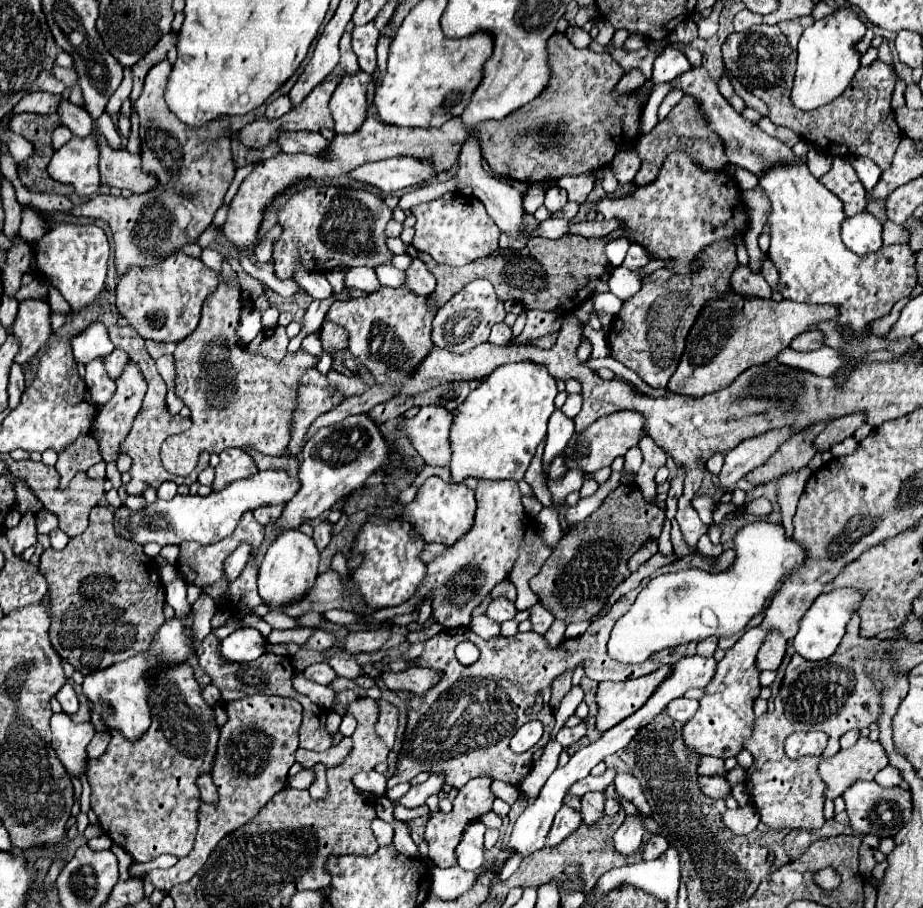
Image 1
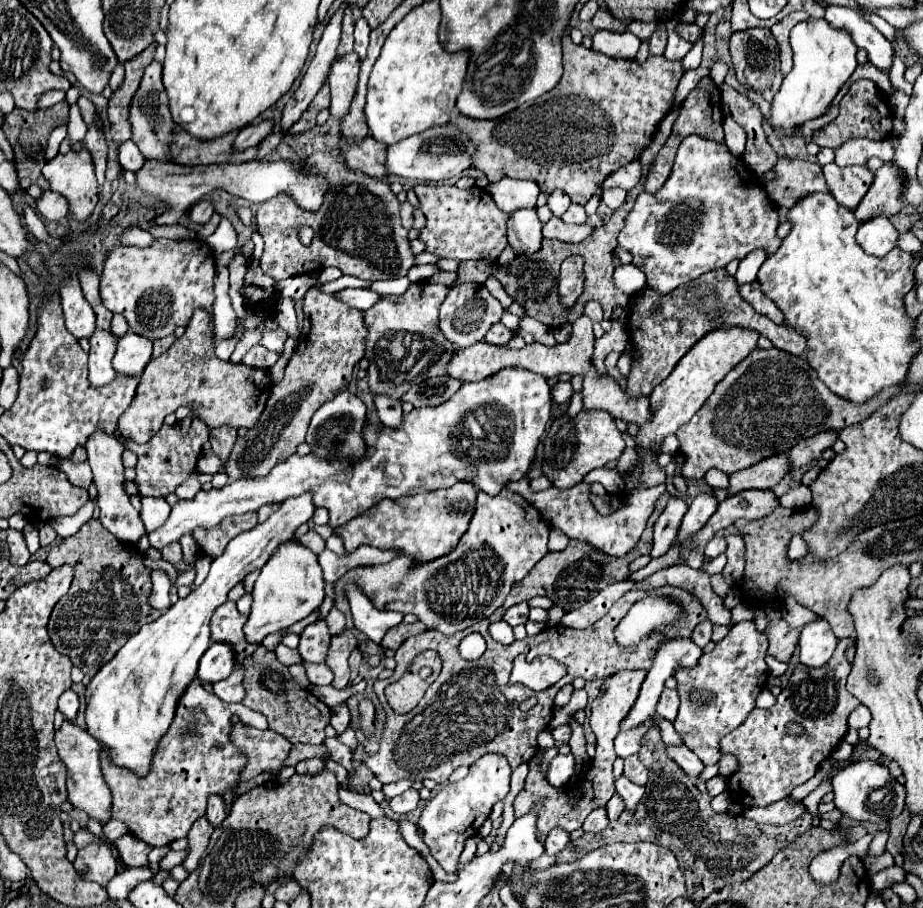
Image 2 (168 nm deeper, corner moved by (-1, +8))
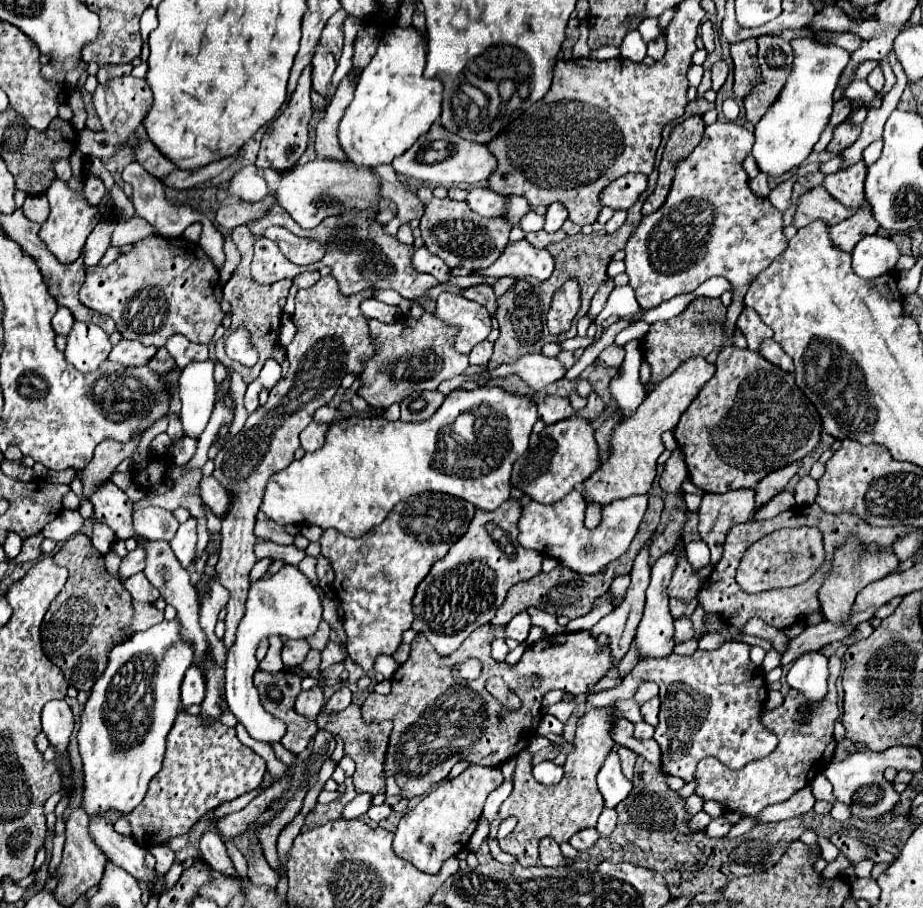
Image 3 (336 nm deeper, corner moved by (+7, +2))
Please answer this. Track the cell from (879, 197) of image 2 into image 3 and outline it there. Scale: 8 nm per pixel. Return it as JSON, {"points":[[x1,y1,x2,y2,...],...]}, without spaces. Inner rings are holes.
{"points":[[864,203,852,217,848,217,846,221,834,225,830,229,832,235,832,243,836,243,836,247,840,247,842,251,852,251,854,245,864,237,864,235,872,235,878,231,878,221,874,219,874,213,870,209,868,203]]}

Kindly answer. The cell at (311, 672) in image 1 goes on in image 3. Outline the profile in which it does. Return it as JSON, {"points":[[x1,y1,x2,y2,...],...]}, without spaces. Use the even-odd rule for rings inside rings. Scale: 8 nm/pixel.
{"points":[[316,685,308,691,302,691,296,699,296,711,300,715,306,715,308,719,316,719,322,705,324,705,324,693,322,693,320,685]]}

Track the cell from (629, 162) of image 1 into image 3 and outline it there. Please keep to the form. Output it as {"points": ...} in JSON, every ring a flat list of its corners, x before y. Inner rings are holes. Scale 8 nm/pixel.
{"points":[[628,173,622,175,620,179,616,179,614,183,610,183,602,193,600,193,600,203,612,209,628,209,638,197,640,193,646,189,648,185,648,177,642,173]]}

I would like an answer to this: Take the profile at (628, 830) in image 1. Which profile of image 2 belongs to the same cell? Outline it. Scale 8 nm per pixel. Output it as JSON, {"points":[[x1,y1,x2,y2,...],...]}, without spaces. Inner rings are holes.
{"points":[[616,777,614,779,614,785,616,785,616,793,622,797,622,801,626,803,626,809,634,809,636,803,642,799,644,795,644,787,628,781,628,777]]}

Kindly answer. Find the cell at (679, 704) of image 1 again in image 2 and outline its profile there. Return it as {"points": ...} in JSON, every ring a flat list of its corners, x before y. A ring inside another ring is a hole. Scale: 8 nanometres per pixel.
{"points":[[664,689,662,695,660,695,660,701,656,705,656,713,668,721,674,721,676,719,676,713,678,713,678,705,680,705,680,699,678,699,678,693,674,689]]}

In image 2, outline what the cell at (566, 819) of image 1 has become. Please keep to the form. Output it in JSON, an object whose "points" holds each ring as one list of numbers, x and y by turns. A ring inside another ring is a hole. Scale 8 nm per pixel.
{"points":[[552,829,552,833,548,835,548,839,546,839,546,853,548,855,558,855,566,845,570,843,570,835,564,831,564,829]]}

